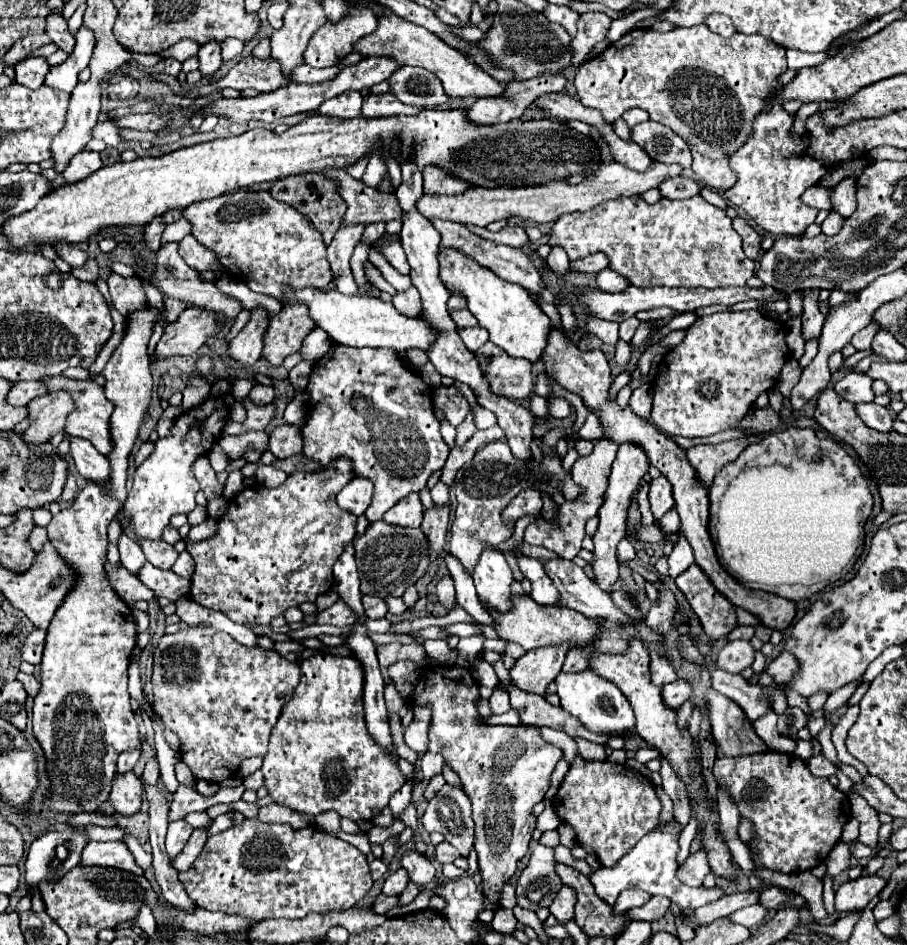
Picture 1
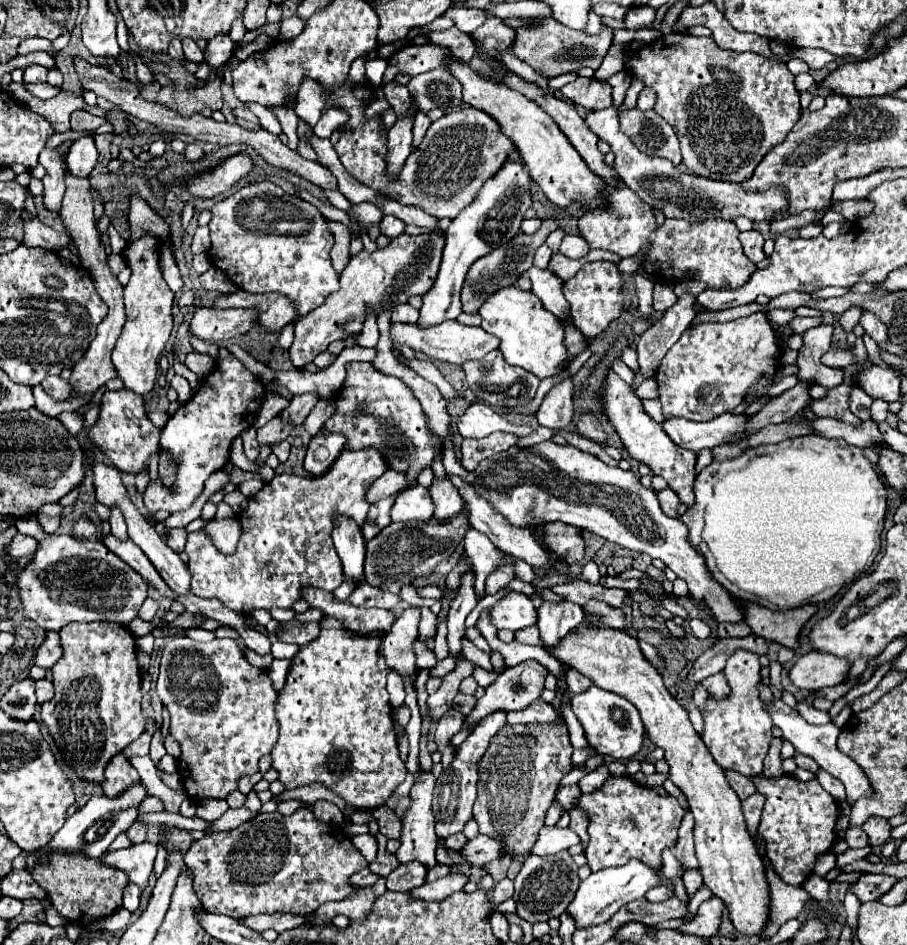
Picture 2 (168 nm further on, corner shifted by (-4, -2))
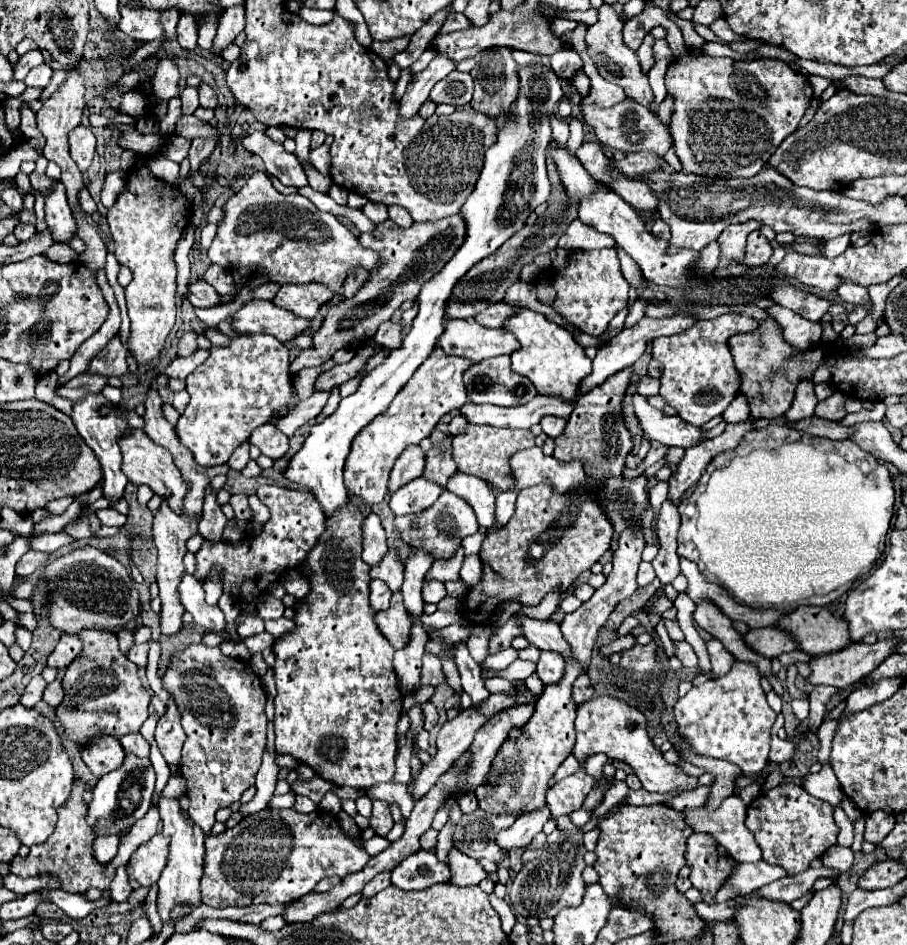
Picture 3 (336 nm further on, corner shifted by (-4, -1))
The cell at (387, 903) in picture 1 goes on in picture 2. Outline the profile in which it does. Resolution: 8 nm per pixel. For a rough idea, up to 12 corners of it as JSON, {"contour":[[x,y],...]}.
{"contour":[[454,872],[410,890],[410,898],[442,902],[468,878]]}

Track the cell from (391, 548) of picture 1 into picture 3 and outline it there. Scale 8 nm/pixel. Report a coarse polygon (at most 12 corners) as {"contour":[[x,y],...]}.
{"contour":[[444,491],[430,509],[396,517],[404,543],[452,557],[478,531],[474,509]]}

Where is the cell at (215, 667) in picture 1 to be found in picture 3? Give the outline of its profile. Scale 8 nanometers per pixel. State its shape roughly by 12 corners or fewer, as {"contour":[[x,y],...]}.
{"contour":[[220,647],[172,657],[162,683],[188,735],[188,815],[254,785],[266,693]]}

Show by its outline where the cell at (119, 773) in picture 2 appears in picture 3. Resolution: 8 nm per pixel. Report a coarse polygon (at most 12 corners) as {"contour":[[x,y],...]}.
{"contour":[[100,733],[80,749],[96,777],[122,765],[118,739]]}

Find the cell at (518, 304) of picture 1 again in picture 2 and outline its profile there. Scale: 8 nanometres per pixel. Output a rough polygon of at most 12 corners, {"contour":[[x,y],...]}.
{"contour":[[496,290],[482,328],[538,378],[566,360],[562,324],[534,292]]}

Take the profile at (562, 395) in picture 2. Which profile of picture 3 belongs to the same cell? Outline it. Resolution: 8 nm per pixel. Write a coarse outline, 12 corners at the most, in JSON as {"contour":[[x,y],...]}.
{"contour":[[542,417],[542,431],[556,439],[564,431],[566,419]]}

